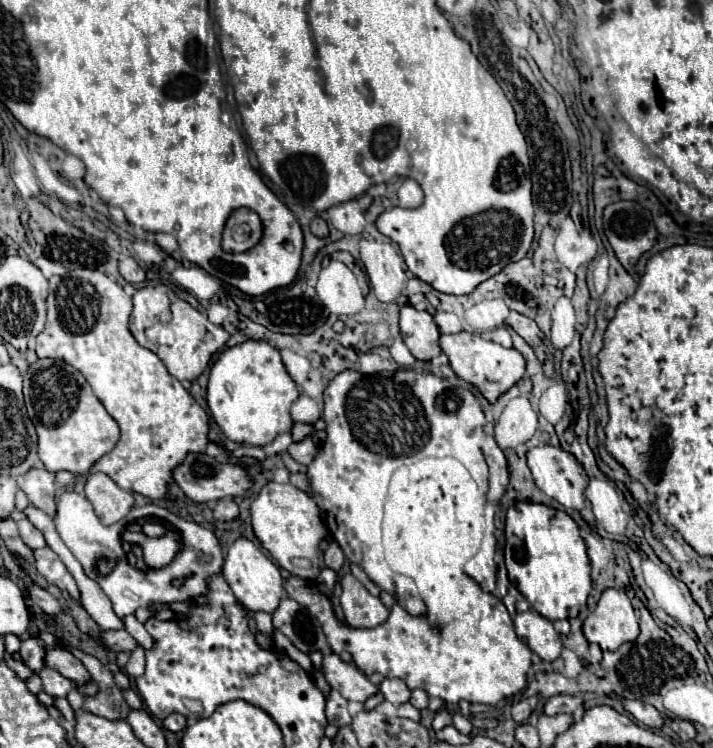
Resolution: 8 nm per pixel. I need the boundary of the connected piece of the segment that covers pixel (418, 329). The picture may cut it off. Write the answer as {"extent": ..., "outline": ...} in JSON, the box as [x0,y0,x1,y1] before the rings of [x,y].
{"extent":[399,304,441,362],"outline":[[[405,304],[401,308],[399,328],[403,342],[417,360],[429,362],[441,354],[439,328],[429,312],[415,310],[411,304]]]}

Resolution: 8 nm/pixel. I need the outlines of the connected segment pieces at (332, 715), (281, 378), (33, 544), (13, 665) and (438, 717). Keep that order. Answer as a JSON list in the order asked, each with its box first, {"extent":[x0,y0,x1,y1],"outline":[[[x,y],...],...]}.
[{"extent":[327,690,349,726],"outline":[[[329,690],[327,694],[327,720],[329,724],[335,724],[335,726],[343,726],[343,724],[349,724],[349,712],[347,712],[347,700],[343,696],[339,696],[339,692],[335,690]]]},{"extent":[207,340,299,446],"outline":[[[245,340],[225,348],[211,366],[207,404],[213,420],[233,442],[265,446],[273,442],[275,436],[289,432],[293,426],[289,408],[297,398],[299,388],[295,380],[291,380],[279,350],[265,340]]]},{"extent":[17,520,45,550],"outline":[[[19,520],[17,526],[19,526],[19,534],[21,534],[23,542],[25,542],[31,550],[45,546],[45,538],[43,538],[41,530],[37,530],[29,520]]]},{"extent":[4,652,33,680],"outline":[[[5,652],[4,659],[5,662],[7,662],[7,666],[9,666],[9,668],[11,668],[11,670],[21,678],[21,680],[27,680],[27,678],[33,674],[33,670],[31,670],[31,668],[27,668],[21,660],[13,660],[13,658],[11,658],[11,654],[8,652]]]},{"extent":[432,709,452,732],"outline":[[[442,709],[435,714],[432,722],[432,728],[437,732],[451,723],[452,718],[450,713],[447,710]]]}]

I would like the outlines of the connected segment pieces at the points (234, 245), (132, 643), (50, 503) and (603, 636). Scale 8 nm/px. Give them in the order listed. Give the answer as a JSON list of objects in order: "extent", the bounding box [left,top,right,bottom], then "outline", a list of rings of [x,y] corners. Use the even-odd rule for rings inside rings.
[{"extent":[223,208,263,252],"outline":[[[248,208],[235,210],[225,224],[223,250],[225,252],[245,252],[253,248],[263,235],[263,225],[258,214]]]},{"extent":[103,630,137,652],"outline":[[[111,630],[103,634],[103,642],[107,648],[115,652],[133,652],[137,648],[137,640],[127,630]]]},{"extent":[17,468,55,516],"outline":[[[31,468],[17,478],[17,484],[27,494],[29,502],[49,516],[55,514],[55,482],[55,472],[49,472],[47,468]]]},{"extent":[583,588,639,650],"outline":[[[617,588],[605,590],[597,602],[597,608],[583,622],[583,634],[589,642],[599,644],[601,650],[617,650],[623,642],[633,642],[639,636],[639,618],[635,616],[627,594]]]}]

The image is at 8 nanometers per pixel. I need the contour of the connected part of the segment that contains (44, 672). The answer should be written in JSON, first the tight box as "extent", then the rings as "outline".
{"extent":[39,666,73,698],"outline":[[[43,666],[41,672],[39,672],[41,680],[43,680],[43,690],[53,696],[53,698],[59,698],[59,696],[67,696],[67,692],[73,688],[73,682],[67,680],[65,676],[61,676],[57,670],[49,668],[49,666]]]}

